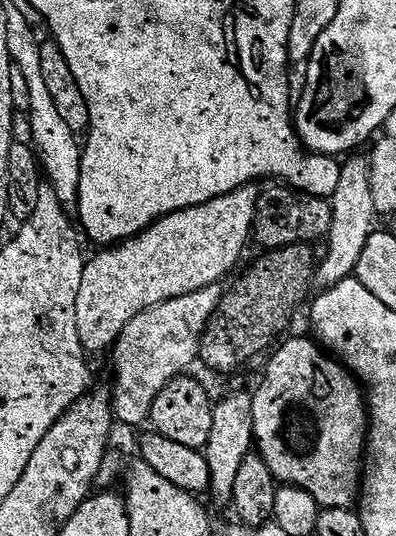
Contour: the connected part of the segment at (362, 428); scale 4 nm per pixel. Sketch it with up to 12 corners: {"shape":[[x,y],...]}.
{"shape":[[309,338],[278,346],[252,394],[277,483],[357,505],[359,381]]}

